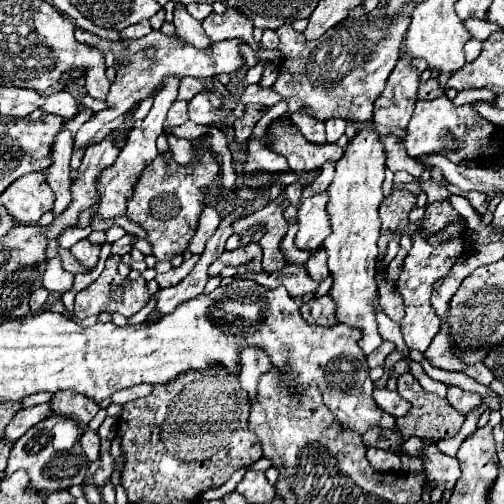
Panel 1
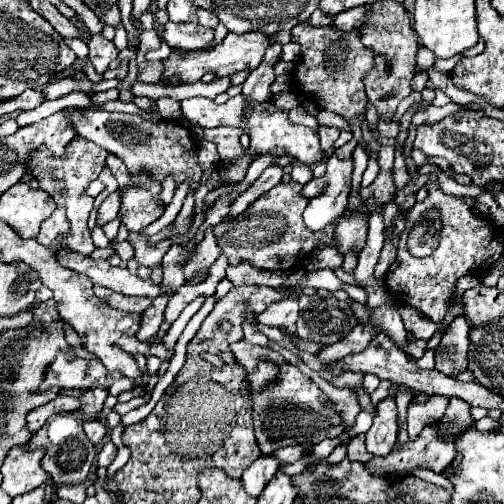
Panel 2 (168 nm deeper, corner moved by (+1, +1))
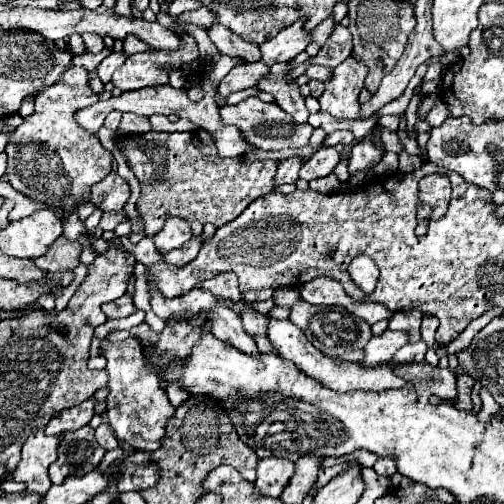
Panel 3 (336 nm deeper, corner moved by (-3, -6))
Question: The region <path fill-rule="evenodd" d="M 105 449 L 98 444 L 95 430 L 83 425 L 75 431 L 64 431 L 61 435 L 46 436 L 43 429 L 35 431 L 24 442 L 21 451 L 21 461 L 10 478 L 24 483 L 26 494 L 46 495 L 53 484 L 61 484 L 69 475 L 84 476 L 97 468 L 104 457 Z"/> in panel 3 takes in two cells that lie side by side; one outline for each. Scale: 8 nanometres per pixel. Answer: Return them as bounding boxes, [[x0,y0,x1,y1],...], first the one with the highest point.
[[48,425,107,484],[10,429,60,496]]

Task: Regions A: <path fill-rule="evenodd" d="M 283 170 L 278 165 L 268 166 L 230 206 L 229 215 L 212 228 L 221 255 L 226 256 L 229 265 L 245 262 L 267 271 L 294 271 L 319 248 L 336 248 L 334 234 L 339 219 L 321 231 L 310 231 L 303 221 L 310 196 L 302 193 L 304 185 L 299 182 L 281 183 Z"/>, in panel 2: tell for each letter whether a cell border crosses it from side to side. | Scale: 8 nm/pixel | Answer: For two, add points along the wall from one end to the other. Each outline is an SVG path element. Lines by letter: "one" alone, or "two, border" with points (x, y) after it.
A: two, border (280, 183), (262, 193), (238, 215), (228, 216)

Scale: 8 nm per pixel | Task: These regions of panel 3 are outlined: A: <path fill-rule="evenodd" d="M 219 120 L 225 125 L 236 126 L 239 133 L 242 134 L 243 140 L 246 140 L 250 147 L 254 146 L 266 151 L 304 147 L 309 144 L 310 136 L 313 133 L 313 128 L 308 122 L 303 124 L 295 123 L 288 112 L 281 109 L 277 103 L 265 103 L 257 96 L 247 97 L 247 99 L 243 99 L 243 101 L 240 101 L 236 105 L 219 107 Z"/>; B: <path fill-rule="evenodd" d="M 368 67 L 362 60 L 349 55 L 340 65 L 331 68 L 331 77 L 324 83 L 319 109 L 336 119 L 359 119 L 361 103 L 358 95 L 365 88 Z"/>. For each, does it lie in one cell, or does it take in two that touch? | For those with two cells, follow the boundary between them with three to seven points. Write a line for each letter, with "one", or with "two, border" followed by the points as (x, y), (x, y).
A: one
B: one

